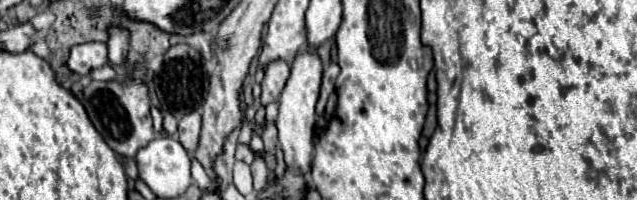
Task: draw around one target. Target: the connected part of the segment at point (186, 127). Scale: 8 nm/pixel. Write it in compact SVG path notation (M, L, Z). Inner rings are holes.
M197 111L183 115L183 119L179 121L179 141L189 153L197 149L199 133L201 133L201 115Z

